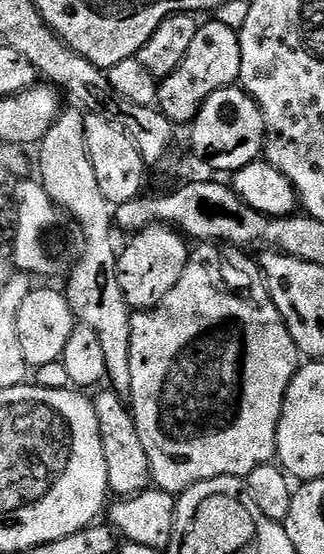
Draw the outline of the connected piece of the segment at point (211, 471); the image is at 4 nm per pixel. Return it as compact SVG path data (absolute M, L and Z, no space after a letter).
M199 244L190 251L185 272L181 272L181 280L151 310L140 310L131 316L131 343L129 344L129 380L131 392L129 409L135 418L137 436L141 436L141 445L145 447L145 456L149 456L151 481L158 489L176 496L191 486L201 484L214 478L246 479L253 468L268 465L276 457L277 428L283 415L283 401L287 395L289 384L301 365L301 355L289 328L277 312L273 300L267 291L267 284L261 277L256 259L246 258L244 251L238 246L226 244Z

